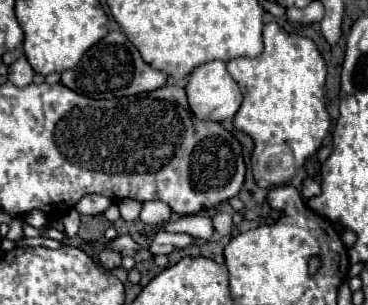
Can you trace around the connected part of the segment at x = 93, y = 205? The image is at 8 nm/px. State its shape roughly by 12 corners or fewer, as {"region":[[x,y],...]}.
{"region":[[87,194],[75,210],[79,214],[103,214],[113,202],[99,194]]}

